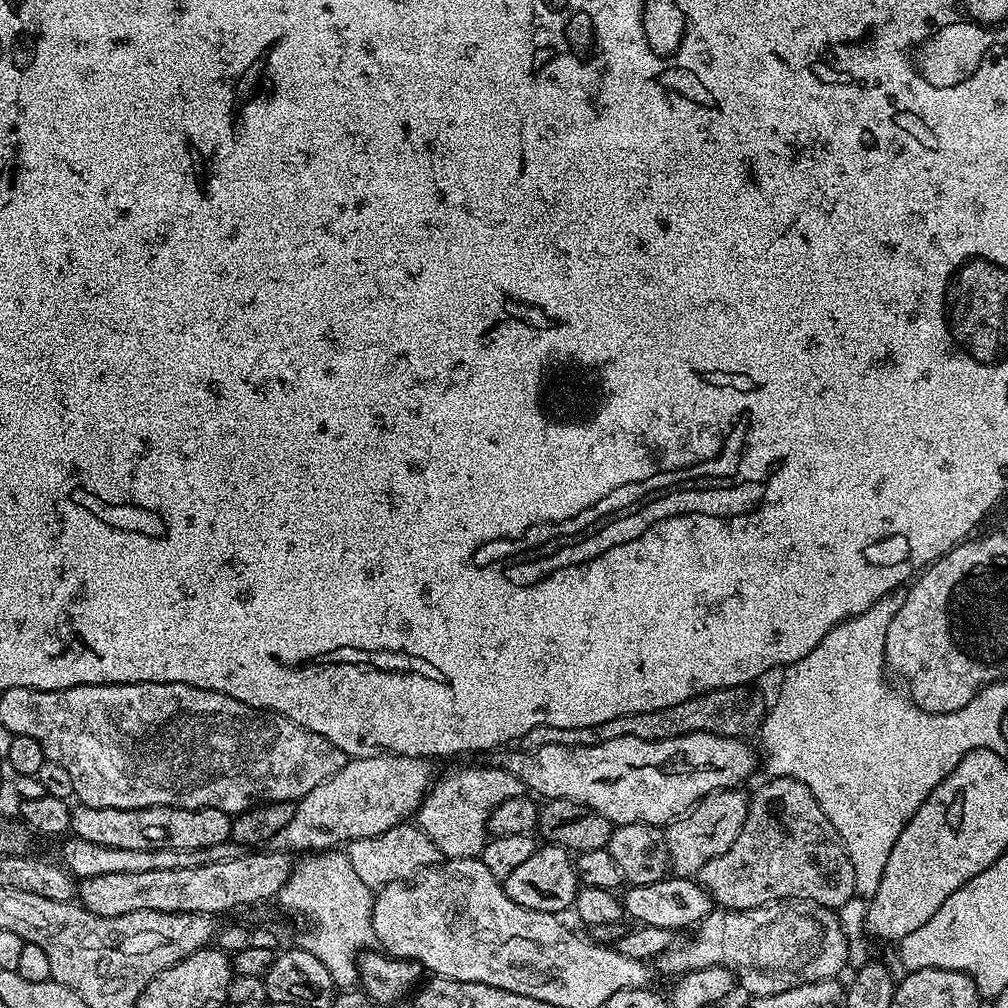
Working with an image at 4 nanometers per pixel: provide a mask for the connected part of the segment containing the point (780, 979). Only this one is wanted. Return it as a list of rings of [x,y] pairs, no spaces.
[[[778,900],[741,912],[713,910],[706,919],[695,925],[691,933],[693,936],[685,944],[676,942],[666,949],[658,957],[658,964],[662,971],[676,972],[675,974],[710,966],[729,968],[739,987],[744,987],[749,992],[749,997],[782,994],[783,991],[798,988],[803,984],[831,980],[841,975],[839,972],[848,960],[848,940],[844,937],[844,932],[840,929],[840,920],[836,916],[839,915],[833,909],[803,900]]]

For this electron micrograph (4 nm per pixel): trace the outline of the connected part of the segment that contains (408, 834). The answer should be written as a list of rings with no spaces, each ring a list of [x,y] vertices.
[[[412,822],[396,824],[376,837],[352,840],[346,844],[346,854],[350,858],[350,866],[354,866],[354,874],[358,874],[358,878],[373,890],[385,888],[387,884],[411,881],[441,859],[436,843]]]

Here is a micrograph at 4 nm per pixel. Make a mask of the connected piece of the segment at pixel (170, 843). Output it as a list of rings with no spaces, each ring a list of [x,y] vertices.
[[[76,806],[70,812],[70,832],[77,840],[98,842],[98,846],[114,846],[118,850],[190,850],[215,846],[232,839],[233,817],[213,808],[86,808]]]

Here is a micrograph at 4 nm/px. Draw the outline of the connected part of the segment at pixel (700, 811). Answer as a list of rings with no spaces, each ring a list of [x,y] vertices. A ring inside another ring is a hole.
[[[724,789],[699,801],[691,811],[677,817],[665,829],[671,873],[689,878],[699,875],[702,866],[733,845],[748,813],[749,795],[741,789]]]

